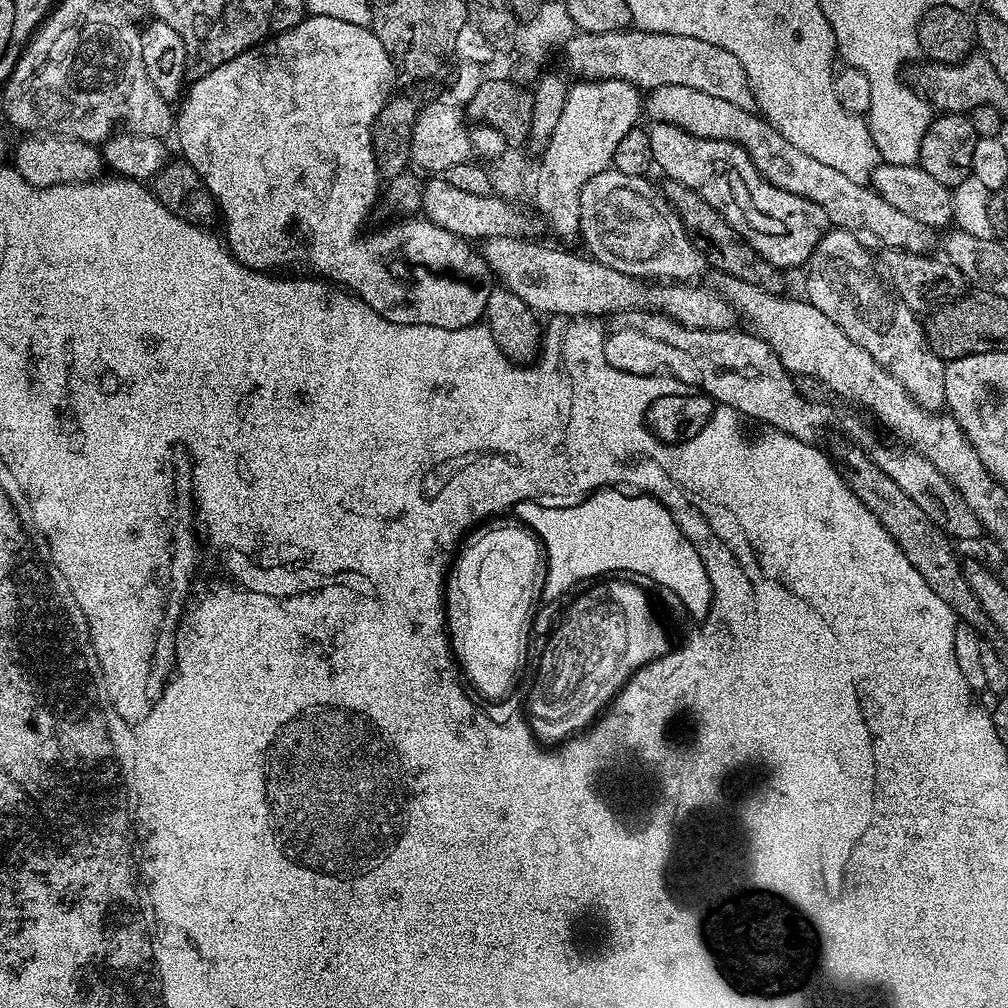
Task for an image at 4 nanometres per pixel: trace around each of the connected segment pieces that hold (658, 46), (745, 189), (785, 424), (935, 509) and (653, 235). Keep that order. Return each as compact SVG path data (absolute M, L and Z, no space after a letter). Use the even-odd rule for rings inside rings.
M625 30L610 34L590 34L577 31L562 45L564 60L573 77L585 80L625 80L641 90L658 86L690 86L690 90L702 90L714 98L723 98L749 110L757 107L752 84L742 70L742 62L714 46L714 42L702 42L702 38L686 38L686 34L658 34Z
M653 123L651 127L647 129L647 134L652 162L657 169L665 172L663 175L667 179L682 182L682 186L690 186L690 190L702 194L702 198L706 198L706 202L710 202L710 206L714 206L714 210L718 210L722 218L726 218L726 222L730 222L730 226L734 226L734 230L738 230L738 234L742 234L742 238L746 238L746 242L750 242L750 246L754 246L754 250L758 250L758 254L762 254L762 258L766 258L766 262L775 268L787 270L799 264L800 267L807 265L813 250L830 228L826 210L822 210L822 206L771 184L765 176L760 175L750 154L746 154L746 150L734 142L698 138L673 124Z
M637 310L635 312L625 312L619 317L620 320L620 332L624 335L624 361L622 361L623 367L628 370L635 370L640 376L651 376L653 374L659 373L659 368L664 372L669 372L676 380L681 380L684 384L689 384L689 389L699 390L703 395L711 396L713 401L717 405L723 406L725 409L731 410L733 412L740 413L741 417L749 418L748 416L753 416L756 420L761 420L764 424L769 424L769 429L775 430L777 433L783 434L785 436L793 436L798 438L802 442L807 444L816 444L819 441L819 436L831 426L836 420L836 412L832 409L833 405L831 403L815 404L814 402L807 401L806 398L802 396L795 389L795 382L793 380L793 373L787 372L782 366L782 362L778 358L778 354L774 354L774 350L771 346L766 343L764 339L760 336L753 334L751 331L743 330L744 332L736 332L737 330L714 330L713 328L691 328L690 326L682 326L677 322L677 320L670 319L669 316L662 316L659 312L654 312L651 310Z
M882 442L877 443L875 447L876 460L884 466L885 474L889 475L929 515L929 518L937 522L942 521L942 527L950 537L959 541L976 540L982 536L980 523L970 510L970 506L966 506L966 502L957 494L956 487L949 484L948 479L931 462L922 458L922 454L913 452L907 446L891 448Z
M611 167L607 168L605 172L599 172L598 174L594 174L590 178L590 182L586 182L586 186L582 186L582 194L580 195L580 236L582 237L582 241L584 240L584 244L588 249L586 249L587 255L591 257L591 259L597 260L598 262L602 262L606 266L610 266L614 270L618 270L622 274L630 274L631 276L638 276L641 278L649 278L648 276L656 276L652 278L659 278L661 281L664 282L688 282L691 281L693 278L700 278L696 276L700 276L704 272L704 268L706 269L706 257L703 252L700 251L699 248L697 248L694 241L691 240L688 236L688 231L684 228L684 223L680 220L679 214L672 209L672 204L665 198L663 191L659 187L656 188L654 185L651 184L651 179L649 179L648 176L635 176L634 174L622 174L617 168Z

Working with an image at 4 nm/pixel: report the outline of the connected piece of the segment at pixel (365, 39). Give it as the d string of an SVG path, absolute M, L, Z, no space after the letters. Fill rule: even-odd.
M311 14L305 15L303 20L298 21L293 28L288 28L285 32L280 32L277 36L273 36L259 44L255 48L246 50L242 54L238 54L234 58L230 58L230 62L226 62L222 66L218 66L214 70L210 70L210 74L206 74L202 78L192 80L187 85L186 95L183 100L179 103L178 111L174 116L174 137L180 143L179 155L182 159L188 163L198 174L198 178L202 178L202 182L206 186L206 190L216 200L216 207L218 209L219 219L224 219L228 223L228 240L226 236L226 247L236 261L242 265L243 268L254 268L257 272L265 274L275 273L275 268L309 268L309 273L315 274L320 278L327 278L329 281L335 282L337 285L343 286L347 291L355 294L359 300L366 302L366 306L373 308L382 318L386 318L390 322L395 324L425 324L426 326L438 326L442 330L458 330L459 328L470 328L481 323L482 317L485 315L487 310L487 299L490 296L490 292L494 287L494 277L490 266L484 261L483 255L479 251L476 252L471 243L467 240L463 240L460 236L450 234L450 230L442 230L442 226L432 224L426 218L400 218L392 224L389 228L384 228L381 232L372 232L369 236L363 236L360 231L364 228L364 223L368 220L368 215L372 212L372 207L377 207L378 201L382 196L382 181L379 176L378 166L376 165L376 158L373 152L372 146L372 124L375 119L378 118L379 112L390 97L393 95L392 90L392 79L398 75L397 69L394 67L394 63L390 54L386 52L381 42L378 42L378 38L372 32L371 27L363 24L355 24L354 22L342 22L342 18L326 18L325 16L313 16Z

